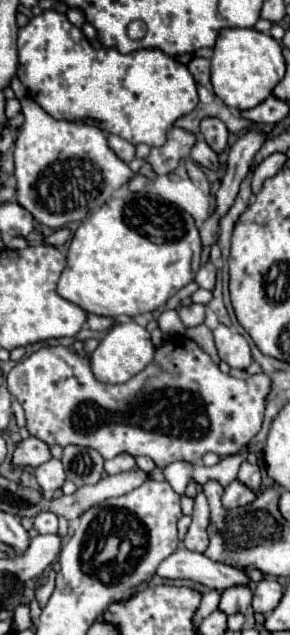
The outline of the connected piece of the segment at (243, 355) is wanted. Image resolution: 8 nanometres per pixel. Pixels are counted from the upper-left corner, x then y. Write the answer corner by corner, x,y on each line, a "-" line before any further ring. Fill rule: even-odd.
217,325
213,329
213,337
215,337
215,345
219,351
219,357
229,363
229,367
235,369
247,369
251,365
251,351
249,351
249,343
245,341
243,335
239,335
237,331
233,331
227,325

